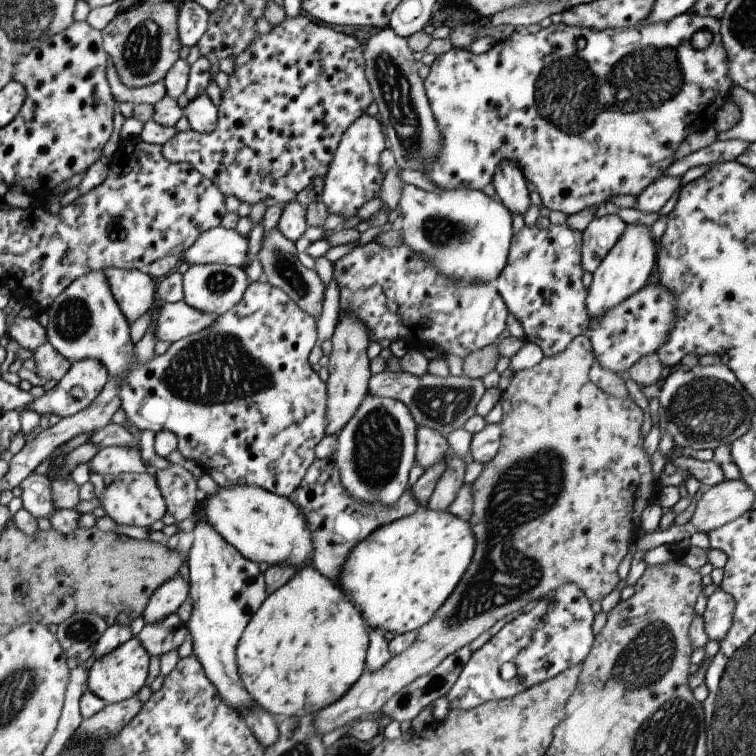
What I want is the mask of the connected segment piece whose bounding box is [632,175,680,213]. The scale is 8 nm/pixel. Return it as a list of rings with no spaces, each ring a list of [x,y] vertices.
[[[661,175],[640,190],[632,208],[644,213],[657,212],[677,188],[680,177]]]

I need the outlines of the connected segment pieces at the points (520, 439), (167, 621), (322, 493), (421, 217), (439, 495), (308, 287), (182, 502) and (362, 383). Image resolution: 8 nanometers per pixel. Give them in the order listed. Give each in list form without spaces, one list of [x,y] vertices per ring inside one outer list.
[[[584,335],[573,338],[567,345],[567,348],[552,357],[543,357],[540,362],[528,369],[521,369],[513,372],[509,385],[501,391],[498,402],[501,405],[501,420],[499,422],[501,429],[500,441],[497,452],[493,458],[486,462],[479,473],[479,476],[470,484],[472,490],[472,507],[468,520],[469,530],[473,533],[475,546],[469,566],[465,569],[460,581],[457,582],[451,594],[445,599],[445,602],[436,610],[436,613],[420,626],[417,631],[415,640],[399,654],[389,657],[389,660],[374,673],[363,671],[360,677],[350,686],[350,689],[333,704],[318,710],[312,720],[314,731],[320,735],[327,734],[335,728],[341,728],[343,724],[365,717],[367,714],[375,715],[381,710],[381,707],[395,694],[400,688],[413,682],[416,678],[427,674],[433,670],[443,658],[448,654],[453,654],[461,647],[477,638],[481,633],[485,633],[491,628],[497,620],[501,620],[505,614],[511,614],[519,608],[523,608],[530,600],[537,600],[539,597],[545,597],[546,594],[554,588],[568,582],[574,582],[587,600],[592,603],[599,602],[613,590],[619,578],[617,577],[617,565],[621,558],[627,552],[627,545],[639,529],[639,515],[645,506],[652,504],[655,487],[658,480],[651,474],[649,465],[649,456],[641,449],[643,438],[639,436],[639,428],[643,422],[643,412],[631,401],[631,399],[618,399],[608,393],[601,391],[595,384],[589,380],[588,372],[591,363],[594,361],[590,342]]]
[[[171,613],[156,623],[145,623],[134,637],[144,646],[149,656],[159,657],[169,650],[169,646],[173,644],[171,636],[179,628],[181,628],[181,642],[183,642],[188,637],[187,625],[181,622],[175,613]]]
[[[332,457],[314,459],[293,493],[295,495],[294,504],[304,515],[306,526],[310,530],[311,563],[319,574],[333,584],[336,584],[340,564],[345,560],[352,546],[363,540],[377,527],[413,514],[419,509],[419,503],[413,498],[413,495],[410,496],[409,488],[405,489],[402,495],[389,506],[356,501],[356,498],[351,496],[341,484],[339,471]]]
[[[404,183],[393,219],[397,219],[394,220],[395,226],[399,229],[403,244],[427,261],[440,275],[458,281],[461,287],[479,283],[491,284],[505,266],[513,235],[511,213],[501,201],[495,202],[479,189],[453,189],[435,194]]]
[[[451,453],[451,458],[446,462],[443,474],[437,479],[434,489],[428,496],[426,508],[432,511],[446,512],[447,507],[453,502],[461,485],[465,472],[465,464],[470,457],[462,461]]]
[[[277,228],[270,231],[270,233],[263,238],[258,250],[257,260],[261,263],[263,271],[263,280],[270,285],[276,286],[285,291],[285,294],[311,318],[314,318],[316,323],[321,314],[321,302],[323,300],[323,292],[326,288],[319,276],[312,269],[301,265],[297,260],[295,247],[293,241],[285,238]]]
[[[169,465],[154,472],[155,484],[166,510],[180,526],[184,518],[192,518],[199,496],[196,480],[182,465]]]
[[[338,312],[333,333],[330,337],[331,350],[328,354],[328,377],[326,380],[325,432],[336,436],[336,432],[351,418],[363,395],[368,392],[368,378],[372,375],[368,369],[367,344],[368,330],[361,319],[353,313]]]

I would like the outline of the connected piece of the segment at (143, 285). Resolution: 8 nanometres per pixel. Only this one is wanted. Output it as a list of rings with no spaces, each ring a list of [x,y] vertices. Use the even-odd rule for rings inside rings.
[[[103,269],[110,291],[126,321],[131,324],[153,306],[155,282],[137,269]]]

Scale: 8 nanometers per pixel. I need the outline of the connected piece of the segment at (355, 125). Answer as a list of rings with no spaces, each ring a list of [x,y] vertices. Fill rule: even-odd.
[[[366,113],[358,116],[340,136],[337,148],[333,153],[333,158],[329,163],[329,168],[322,178],[323,188],[320,196],[320,201],[325,205],[328,214],[339,214],[343,220],[347,220],[350,216],[356,214],[357,209],[365,204],[371,198],[378,196],[379,189],[381,188],[384,176],[379,173],[377,167],[377,160],[379,153],[386,147],[385,135],[382,131],[379,122],[375,117],[371,117]]]

